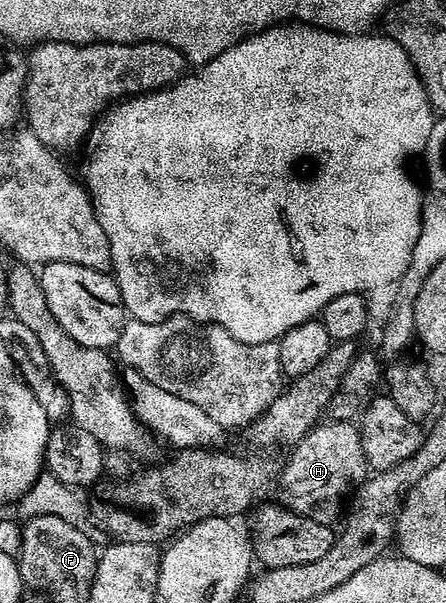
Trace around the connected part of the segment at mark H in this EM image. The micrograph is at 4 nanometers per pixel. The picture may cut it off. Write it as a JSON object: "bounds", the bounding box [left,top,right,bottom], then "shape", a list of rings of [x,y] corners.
{"bounds":[277,420,368,526],"shape":[[[323,420],[310,428],[305,435],[289,450],[290,458],[284,461],[277,478],[278,493],[281,504],[287,509],[296,511],[296,515],[304,515],[308,519],[316,519],[316,523],[333,526],[334,520],[341,518],[344,506],[354,490],[362,484],[368,473],[366,456],[362,451],[362,437],[358,434],[358,426],[354,421]]]}

